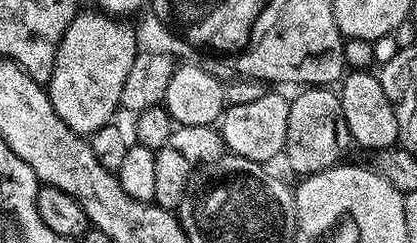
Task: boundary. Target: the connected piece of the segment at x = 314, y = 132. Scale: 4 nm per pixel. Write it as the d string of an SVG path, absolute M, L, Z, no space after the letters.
M303 87L298 90L296 97L290 98L289 107L289 131L285 135L285 147L283 153L287 157L287 165L298 175L320 173L326 169L340 164L347 153L347 148L352 148L351 132L345 123L343 108L339 102L339 94L331 87Z

